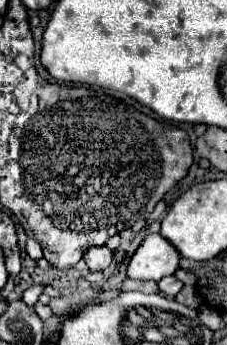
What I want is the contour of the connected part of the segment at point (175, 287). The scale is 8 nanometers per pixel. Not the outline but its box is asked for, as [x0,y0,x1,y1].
[159,275,183,297]

